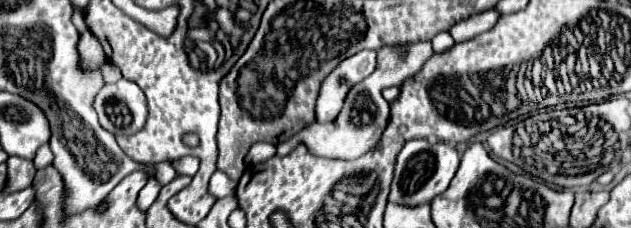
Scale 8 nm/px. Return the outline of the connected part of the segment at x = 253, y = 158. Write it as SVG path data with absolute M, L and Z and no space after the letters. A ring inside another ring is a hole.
M254 144L254 148L250 148L250 152L246 154L246 162L248 164L258 164L264 162L268 158L274 156L276 146L274 144Z

